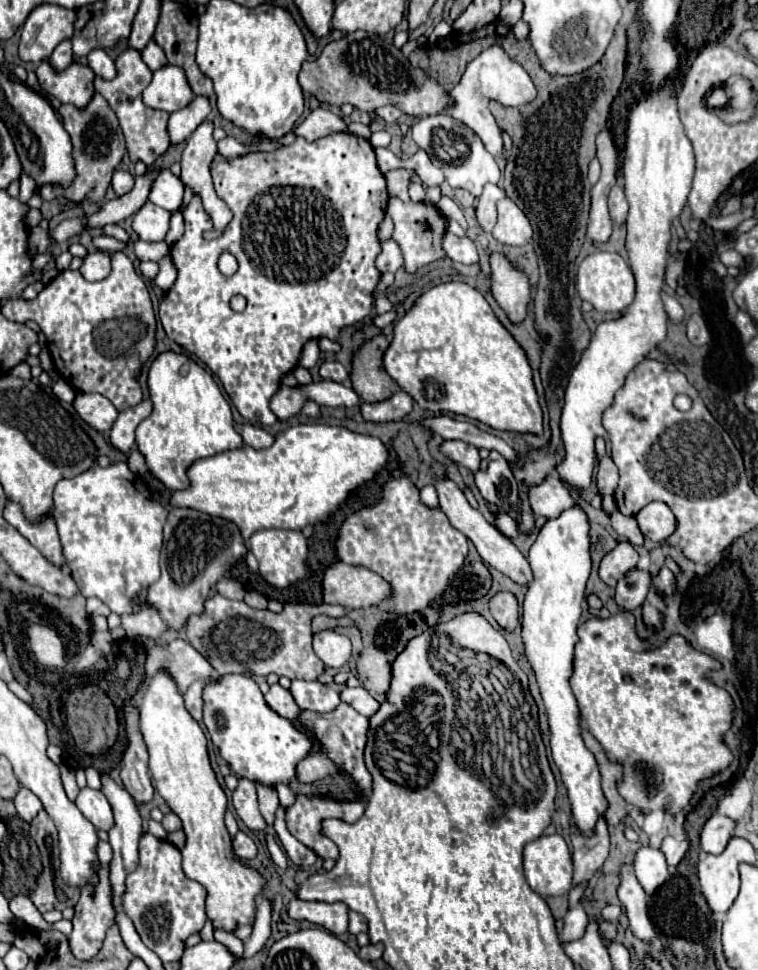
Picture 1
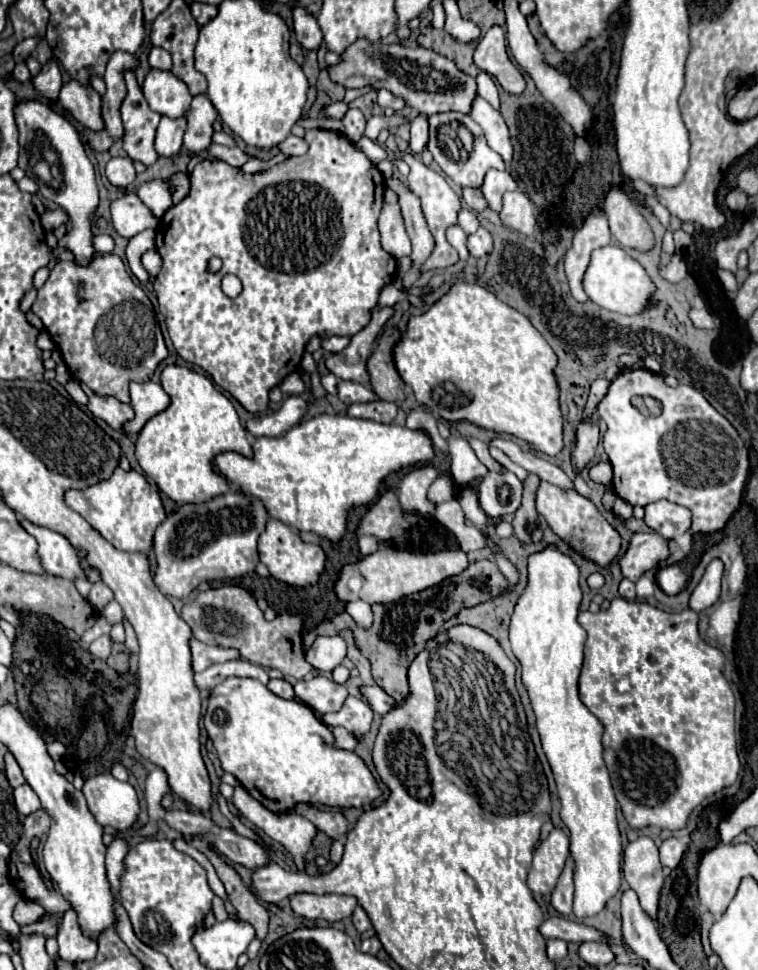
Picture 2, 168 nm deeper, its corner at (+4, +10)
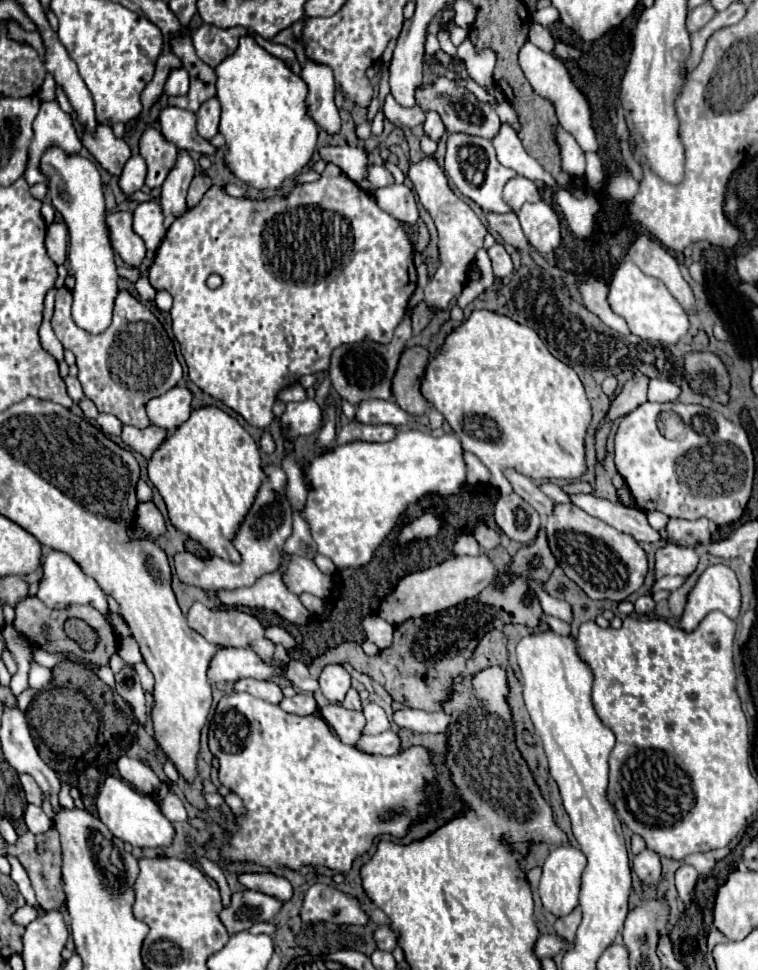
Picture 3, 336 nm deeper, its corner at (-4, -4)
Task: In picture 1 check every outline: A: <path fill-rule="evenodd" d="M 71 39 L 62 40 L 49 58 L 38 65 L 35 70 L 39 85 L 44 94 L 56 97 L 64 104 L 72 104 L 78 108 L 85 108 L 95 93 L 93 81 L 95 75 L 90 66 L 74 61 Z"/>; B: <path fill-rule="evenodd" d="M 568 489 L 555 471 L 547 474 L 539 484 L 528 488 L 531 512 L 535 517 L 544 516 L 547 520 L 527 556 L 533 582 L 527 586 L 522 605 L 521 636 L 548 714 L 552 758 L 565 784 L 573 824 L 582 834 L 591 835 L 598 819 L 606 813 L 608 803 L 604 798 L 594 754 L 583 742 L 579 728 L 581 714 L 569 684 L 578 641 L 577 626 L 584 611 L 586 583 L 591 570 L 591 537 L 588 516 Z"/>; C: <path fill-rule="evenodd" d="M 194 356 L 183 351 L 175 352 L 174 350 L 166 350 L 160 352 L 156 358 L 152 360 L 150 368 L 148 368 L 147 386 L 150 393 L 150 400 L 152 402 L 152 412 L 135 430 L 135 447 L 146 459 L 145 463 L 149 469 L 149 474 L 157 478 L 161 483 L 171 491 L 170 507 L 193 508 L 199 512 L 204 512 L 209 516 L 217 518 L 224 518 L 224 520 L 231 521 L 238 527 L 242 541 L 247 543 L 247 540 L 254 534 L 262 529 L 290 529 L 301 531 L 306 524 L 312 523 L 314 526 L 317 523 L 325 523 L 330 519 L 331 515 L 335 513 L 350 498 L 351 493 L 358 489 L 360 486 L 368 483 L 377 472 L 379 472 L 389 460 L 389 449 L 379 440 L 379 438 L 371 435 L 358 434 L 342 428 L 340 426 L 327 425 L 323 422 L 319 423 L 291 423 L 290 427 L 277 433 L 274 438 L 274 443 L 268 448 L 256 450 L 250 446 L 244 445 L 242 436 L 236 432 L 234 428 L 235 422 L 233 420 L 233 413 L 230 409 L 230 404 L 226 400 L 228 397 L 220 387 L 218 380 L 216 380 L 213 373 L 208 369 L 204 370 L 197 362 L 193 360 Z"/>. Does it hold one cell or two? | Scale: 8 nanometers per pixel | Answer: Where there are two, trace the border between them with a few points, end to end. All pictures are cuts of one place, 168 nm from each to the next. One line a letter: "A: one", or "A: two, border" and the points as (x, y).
A: two, border (49, 58), (49, 62), (57, 69), (61, 69), (73, 61)
B: two, border (575, 503), (557, 515), (547, 518)
C: two, border (245, 445), (196, 459), (186, 469), (188, 486), (184, 489), (171, 491)

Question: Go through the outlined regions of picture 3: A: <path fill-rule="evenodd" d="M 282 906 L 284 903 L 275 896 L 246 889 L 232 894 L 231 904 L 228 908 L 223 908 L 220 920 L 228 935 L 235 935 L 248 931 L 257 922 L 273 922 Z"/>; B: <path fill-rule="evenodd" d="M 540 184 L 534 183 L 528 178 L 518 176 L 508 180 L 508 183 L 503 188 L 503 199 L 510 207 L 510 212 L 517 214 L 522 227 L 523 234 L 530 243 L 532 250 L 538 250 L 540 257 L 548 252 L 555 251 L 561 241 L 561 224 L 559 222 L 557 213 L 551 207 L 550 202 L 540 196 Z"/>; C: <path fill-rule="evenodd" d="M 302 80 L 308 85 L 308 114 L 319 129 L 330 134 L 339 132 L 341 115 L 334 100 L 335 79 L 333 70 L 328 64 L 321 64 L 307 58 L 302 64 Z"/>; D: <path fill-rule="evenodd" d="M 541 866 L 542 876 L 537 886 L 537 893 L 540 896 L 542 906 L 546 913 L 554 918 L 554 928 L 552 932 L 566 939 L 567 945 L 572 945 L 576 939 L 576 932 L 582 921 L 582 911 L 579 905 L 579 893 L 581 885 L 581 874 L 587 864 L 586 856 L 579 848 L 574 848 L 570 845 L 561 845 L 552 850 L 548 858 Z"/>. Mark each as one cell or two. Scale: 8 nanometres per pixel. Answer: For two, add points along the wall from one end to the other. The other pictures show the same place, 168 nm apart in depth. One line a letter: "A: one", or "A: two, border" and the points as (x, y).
A: one
B: two, border (542, 199), (535, 202), (527, 201), (517, 211), (517, 215)
C: one
D: two, border (578, 905), (565, 915), (554, 918)

